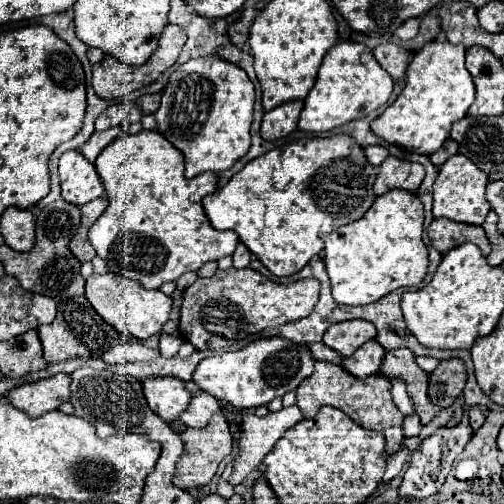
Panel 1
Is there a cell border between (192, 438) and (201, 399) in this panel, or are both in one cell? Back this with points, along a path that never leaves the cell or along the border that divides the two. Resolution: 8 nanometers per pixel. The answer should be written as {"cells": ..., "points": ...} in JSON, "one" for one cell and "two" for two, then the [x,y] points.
{"cells":"two","points":[[186,428],[206,427],[214,414],[223,412]]}

